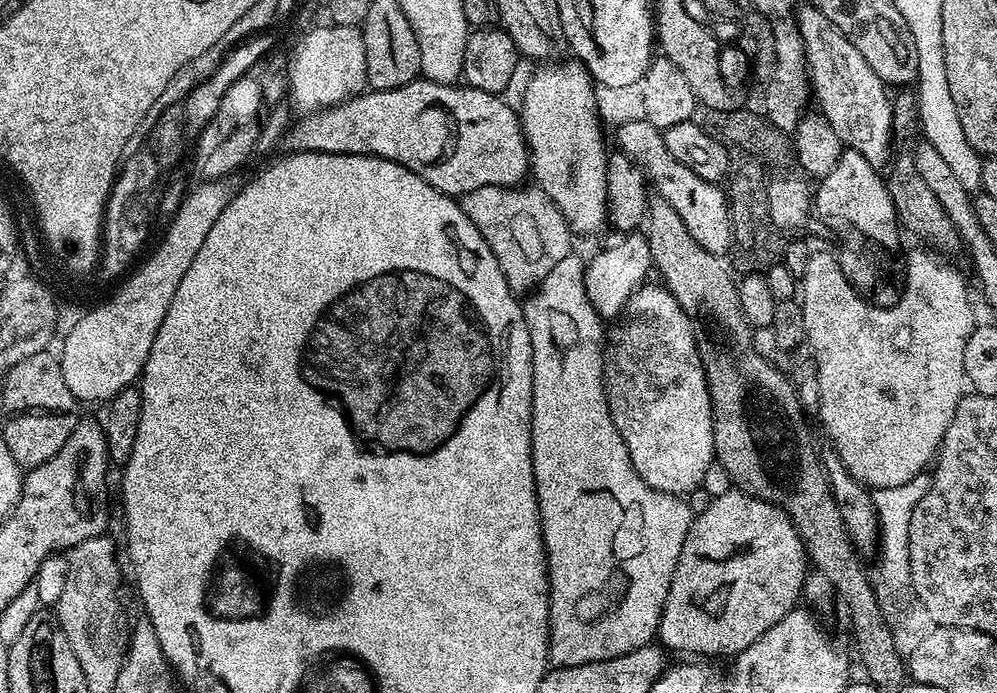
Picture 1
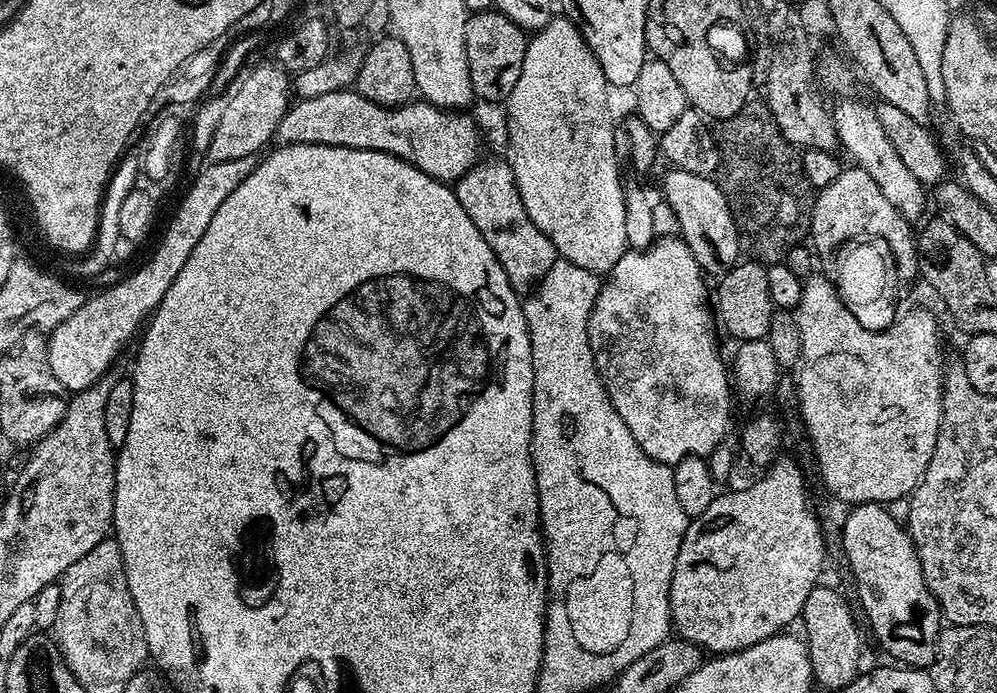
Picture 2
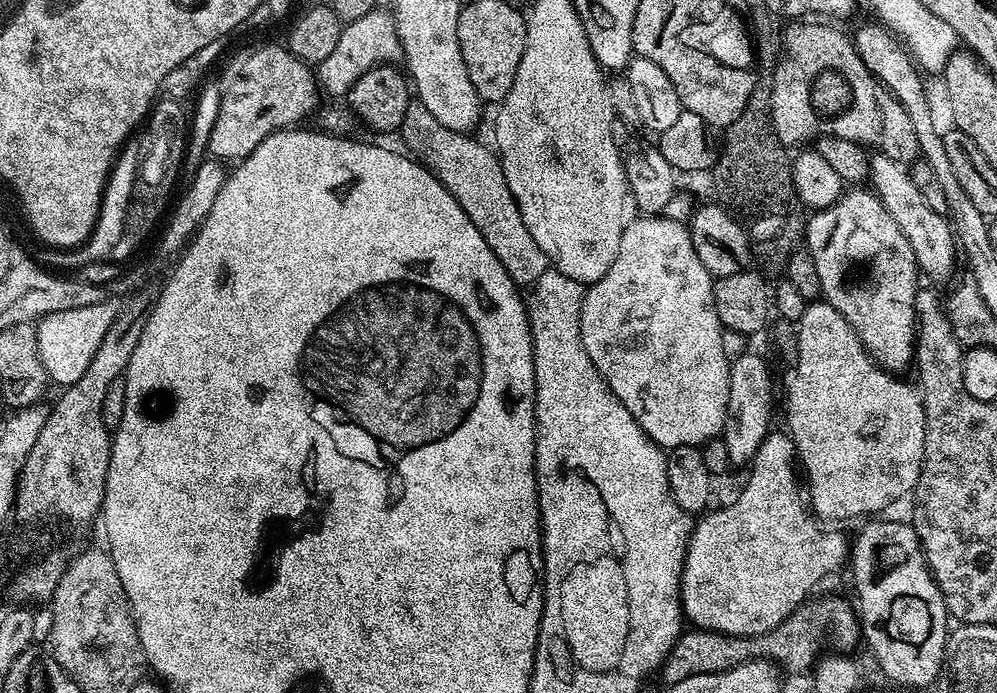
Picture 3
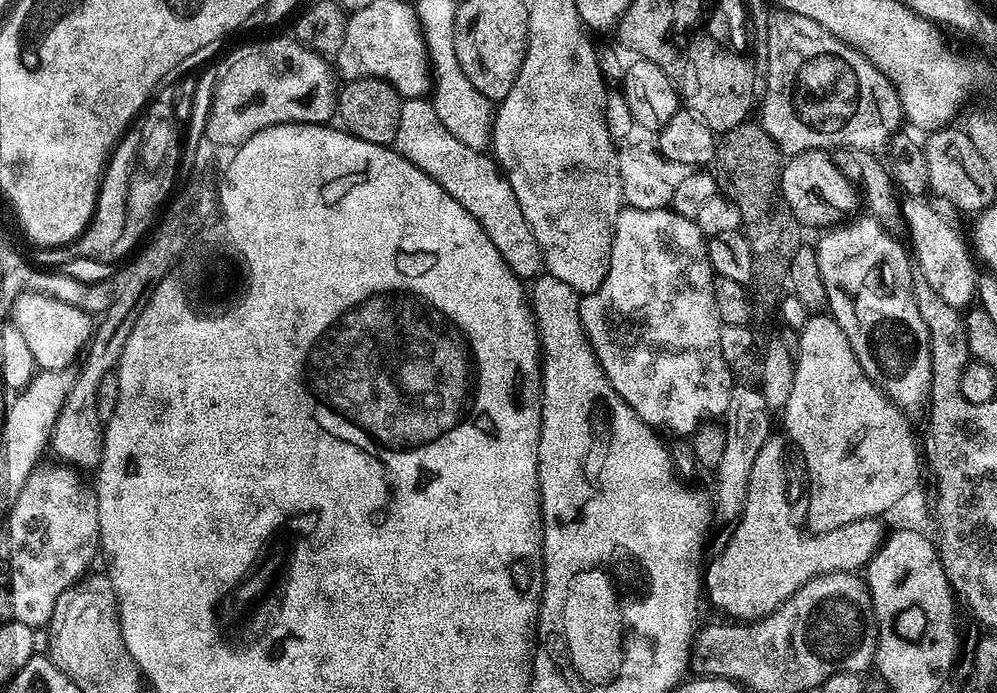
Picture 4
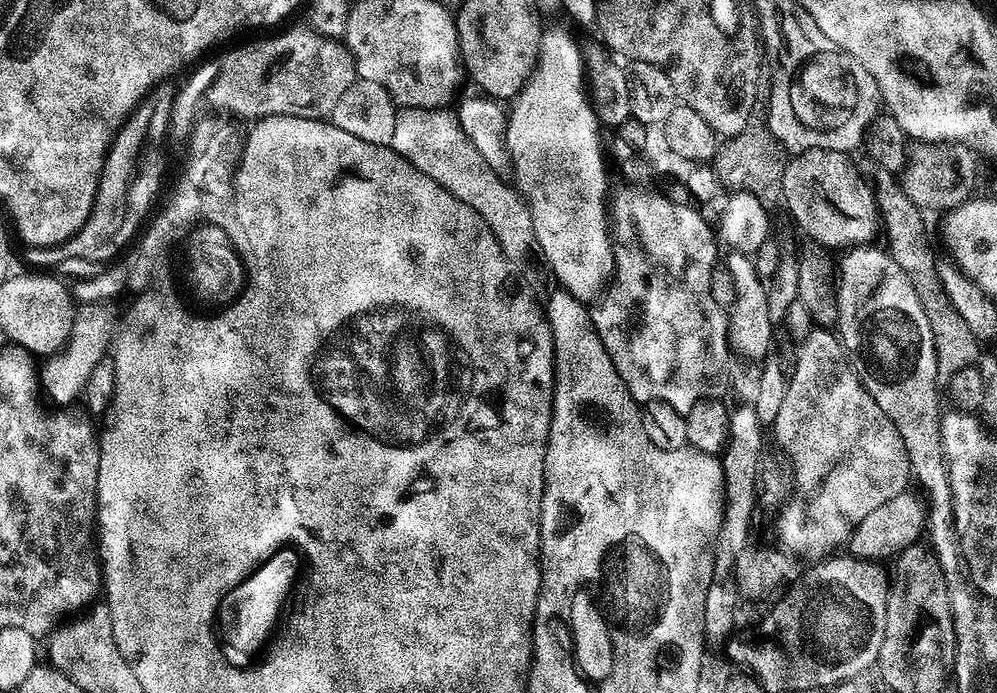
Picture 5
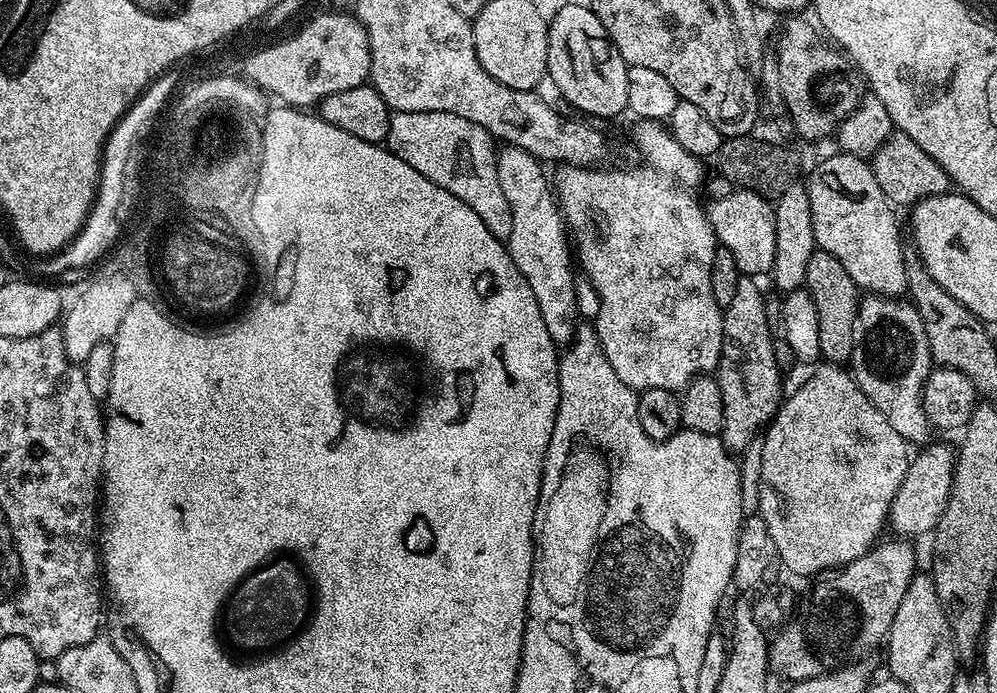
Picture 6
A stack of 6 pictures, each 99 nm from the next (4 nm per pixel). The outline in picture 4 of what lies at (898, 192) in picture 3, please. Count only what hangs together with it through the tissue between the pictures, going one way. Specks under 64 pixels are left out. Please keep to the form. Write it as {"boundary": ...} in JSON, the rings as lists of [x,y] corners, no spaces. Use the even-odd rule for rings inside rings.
{"boundary":[[[908,198],[901,205],[903,223],[912,235],[910,250],[919,275],[930,282],[934,294],[950,302],[950,306],[961,310],[971,309],[977,299],[978,264],[970,251],[969,241],[965,237],[963,240],[959,230],[942,213],[935,212],[926,201],[924,198]]]}

